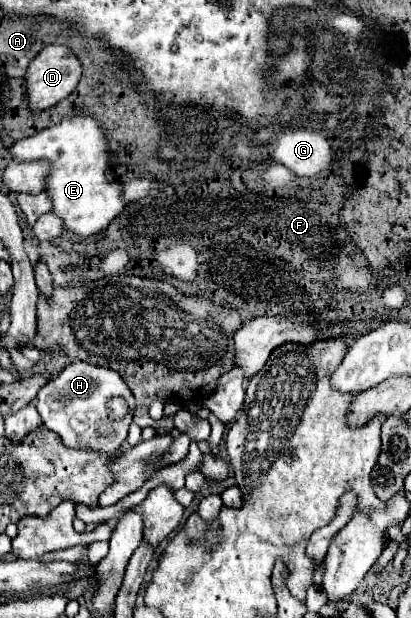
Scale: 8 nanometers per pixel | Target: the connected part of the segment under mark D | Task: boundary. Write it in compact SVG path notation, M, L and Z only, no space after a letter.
M66 45L44 47L34 57L34 61L28 65L28 73L26 73L28 99L30 99L32 111L44 111L44 109L56 105L58 101L62 101L64 97L68 97L76 89L76 83L80 81L80 75L82 75L80 61L76 59L76 55L72 55L72 51Z

